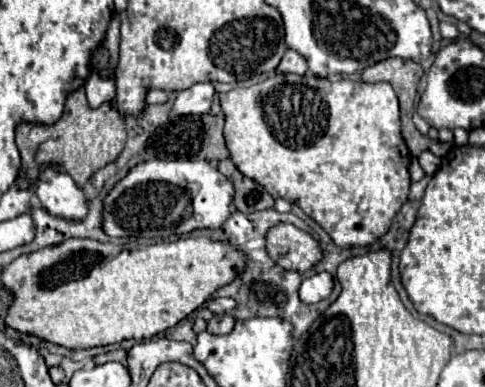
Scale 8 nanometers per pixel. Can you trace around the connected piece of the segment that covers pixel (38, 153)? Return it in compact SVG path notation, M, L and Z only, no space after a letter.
M84 88L68 96L62 118L54 126L42 124L20 124L16 130L16 146L20 156L34 156L30 164L60 164L74 180L90 180L100 168L116 162L124 150L126 128L124 120L112 104L90 108L86 102Z

